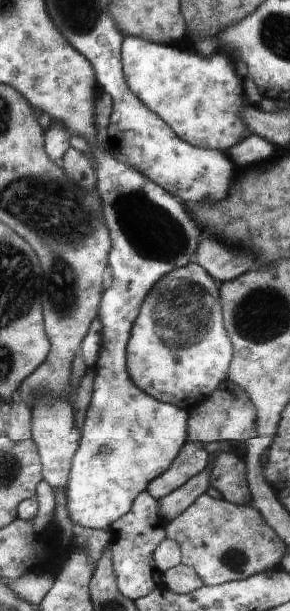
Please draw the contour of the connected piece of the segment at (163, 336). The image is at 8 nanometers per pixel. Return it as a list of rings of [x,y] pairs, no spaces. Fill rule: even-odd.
[[[191,260],[149,289],[130,330],[126,365],[140,391],[189,411],[202,405],[226,380],[232,352],[222,319],[219,285]]]

